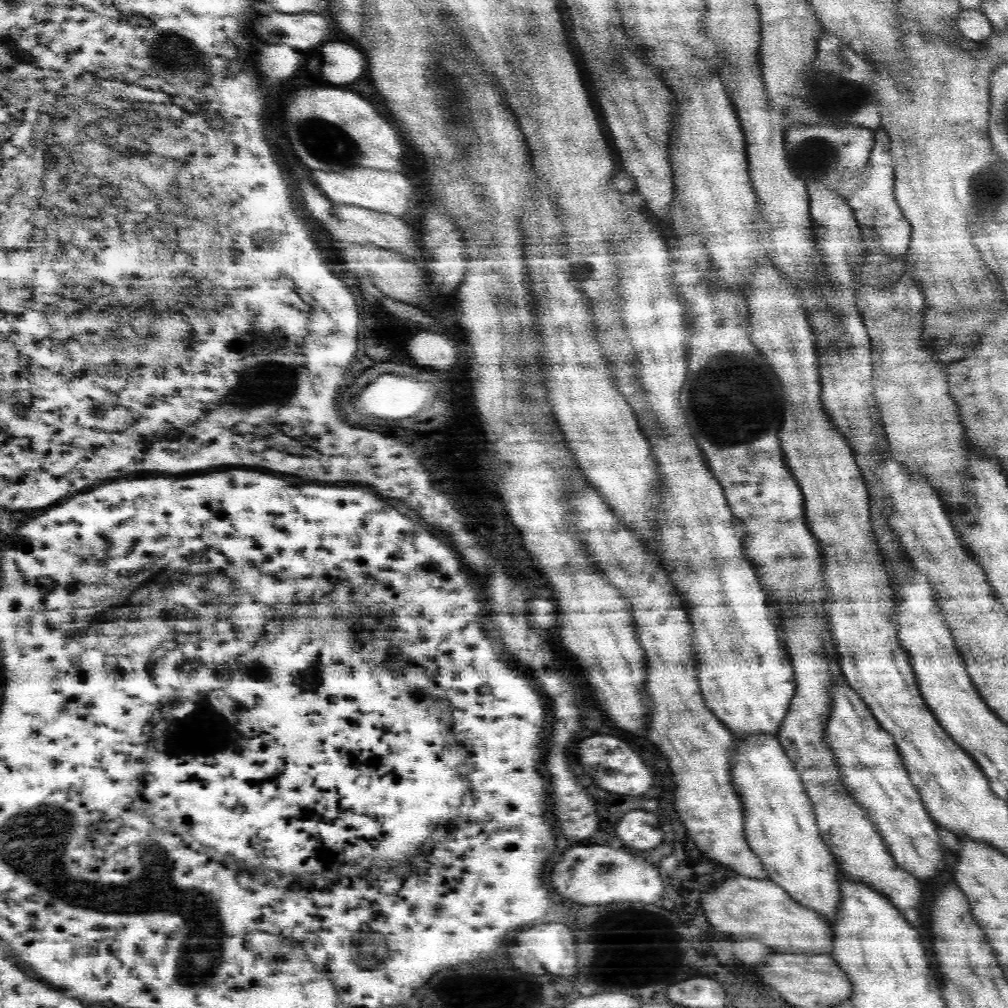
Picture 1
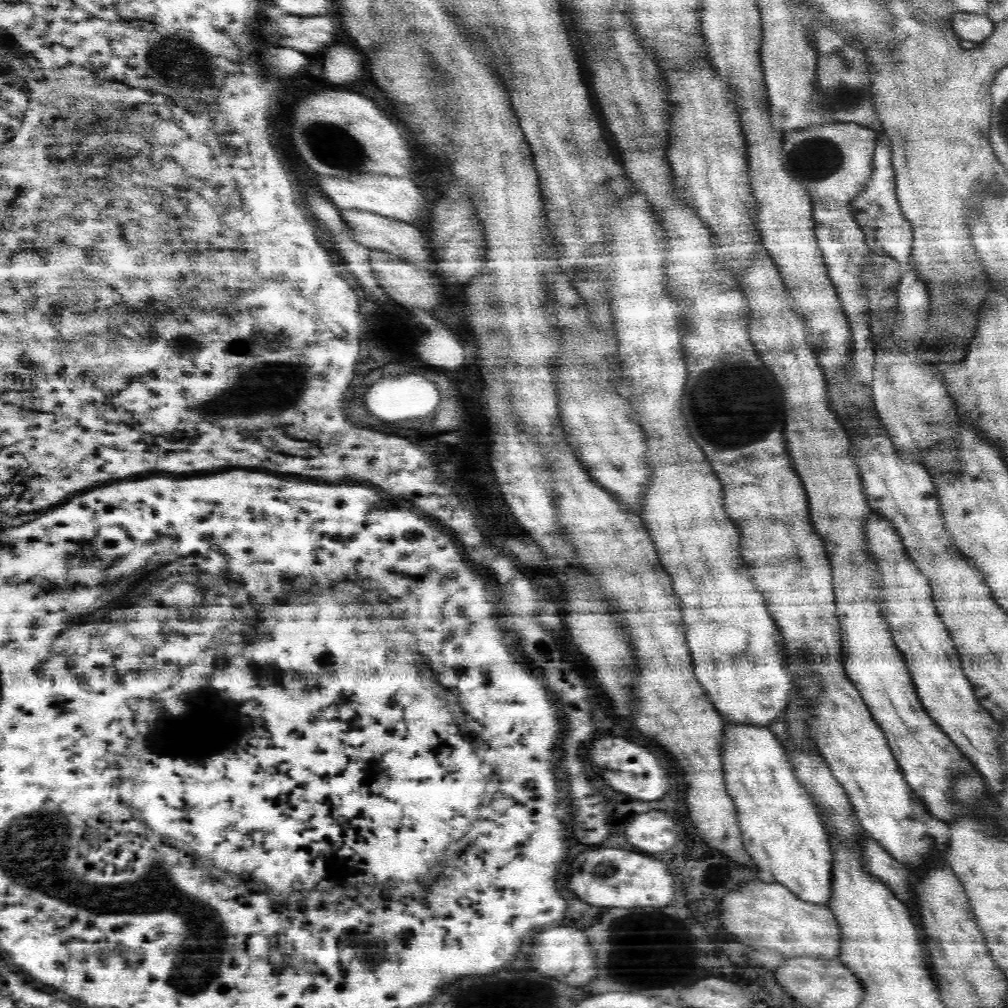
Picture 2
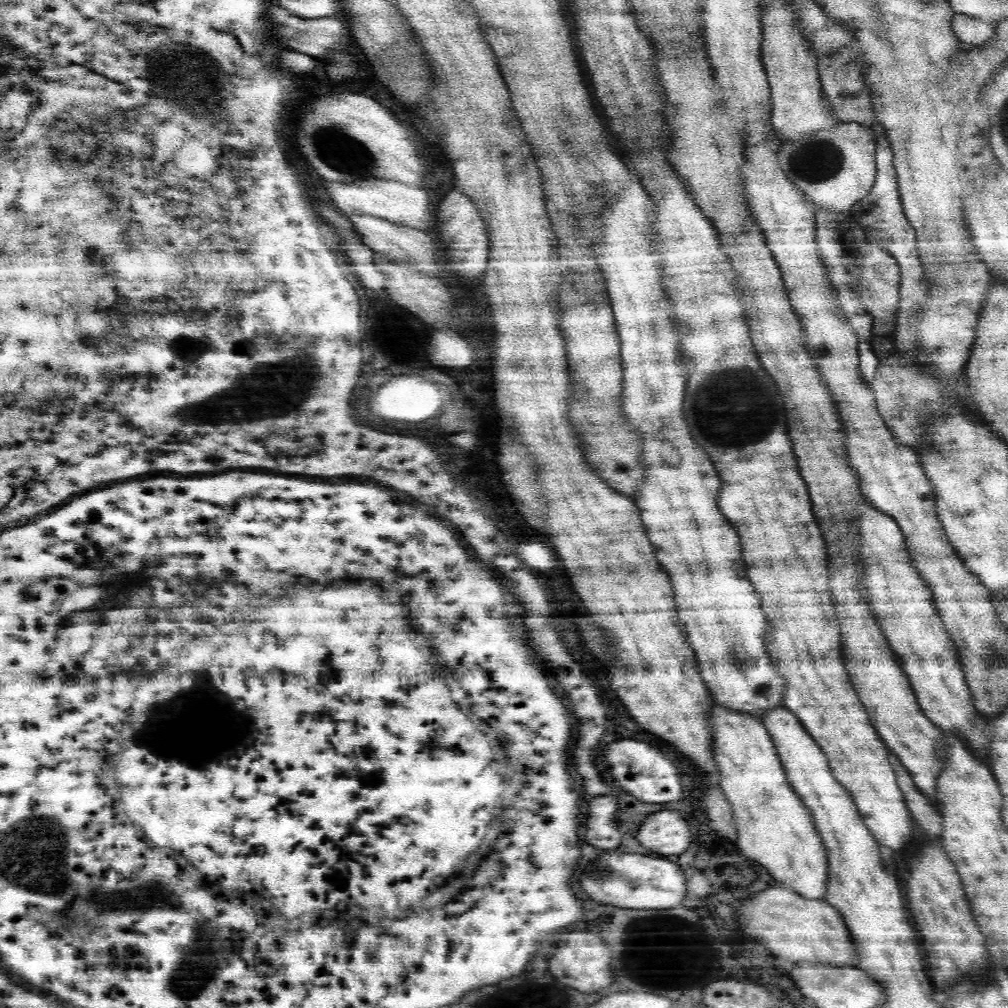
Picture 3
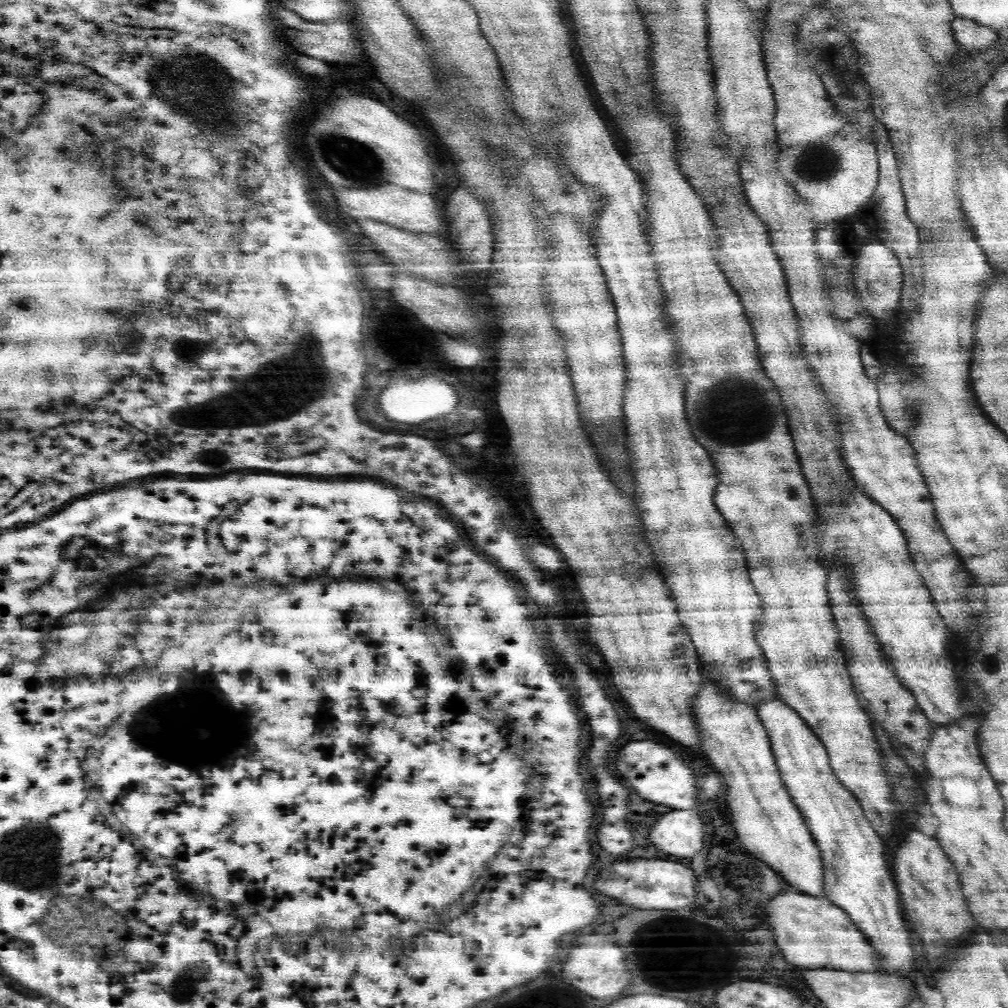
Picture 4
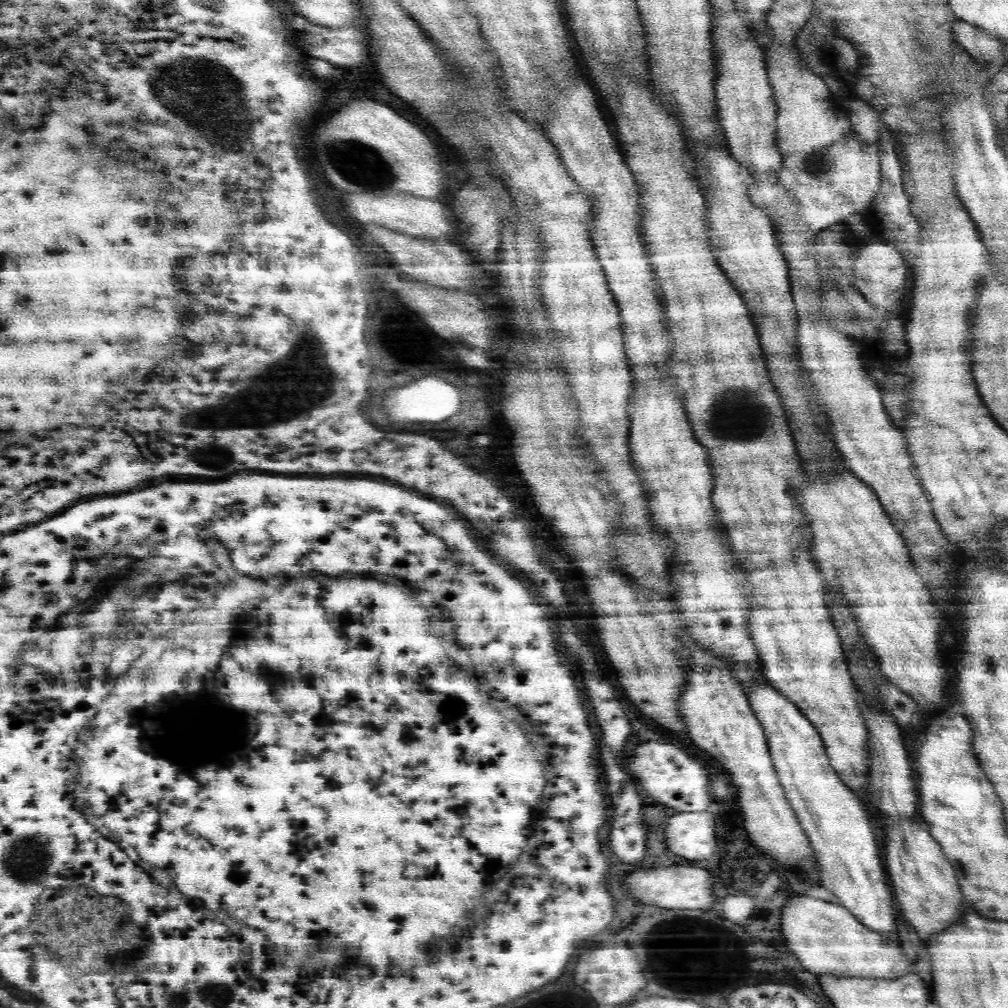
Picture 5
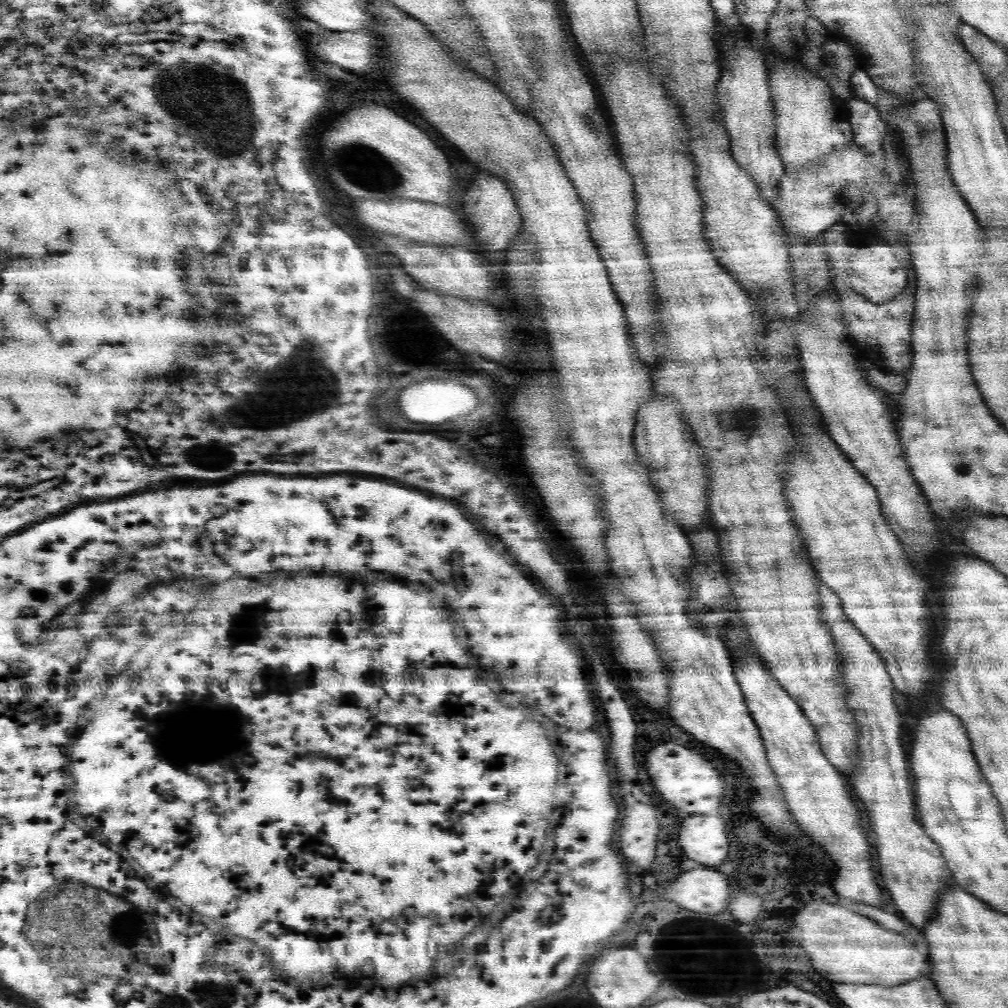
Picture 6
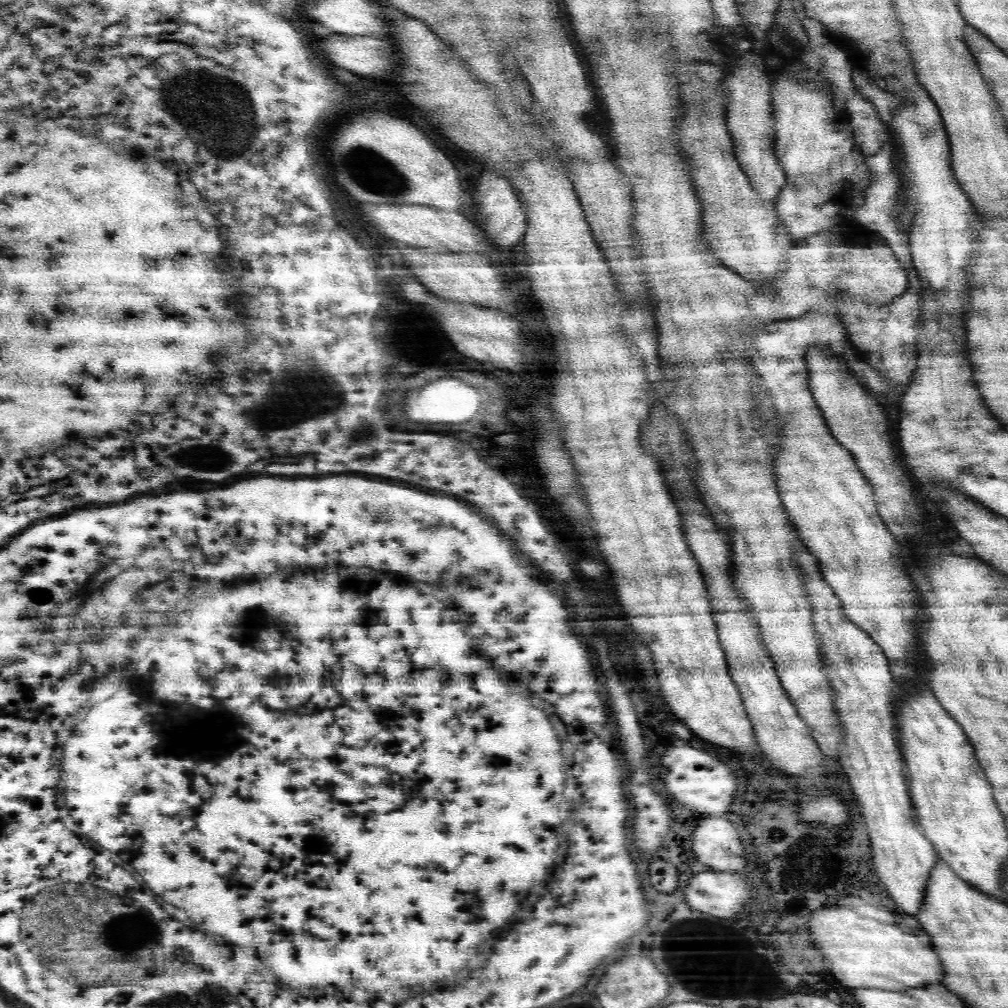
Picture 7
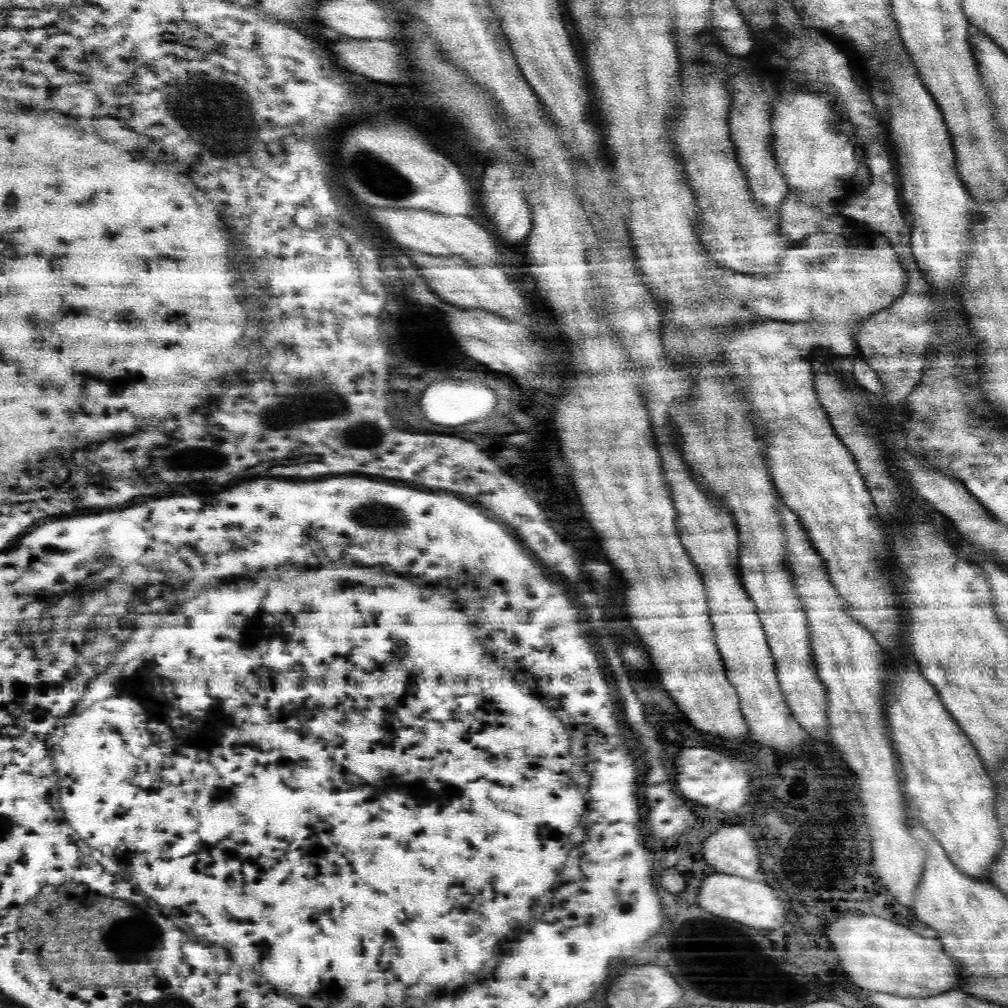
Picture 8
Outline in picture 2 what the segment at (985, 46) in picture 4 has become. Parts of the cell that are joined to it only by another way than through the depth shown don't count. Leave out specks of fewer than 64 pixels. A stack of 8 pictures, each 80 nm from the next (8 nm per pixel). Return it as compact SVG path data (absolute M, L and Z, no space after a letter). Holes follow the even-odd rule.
M956 11L951 20L950 28L961 41L981 43L992 36L995 23L987 15Z

